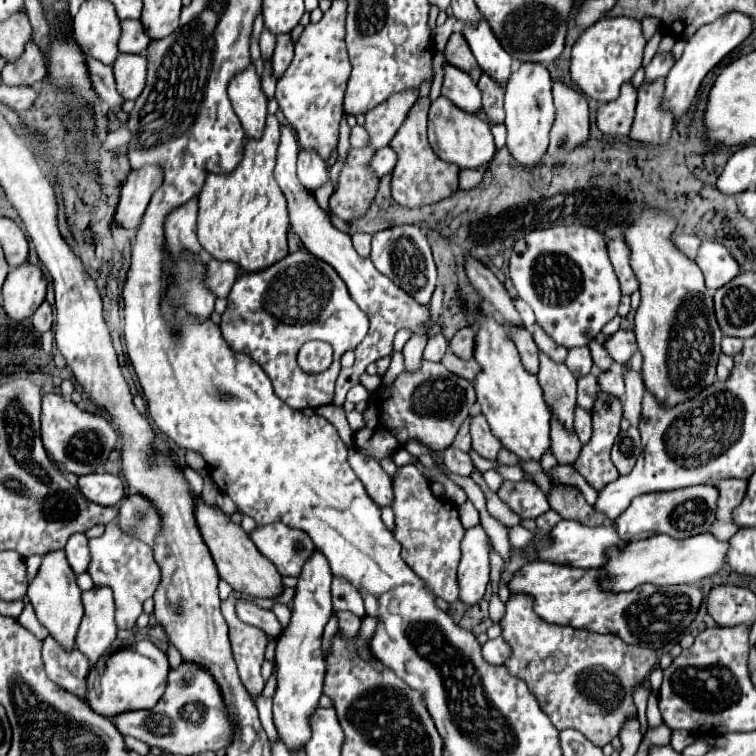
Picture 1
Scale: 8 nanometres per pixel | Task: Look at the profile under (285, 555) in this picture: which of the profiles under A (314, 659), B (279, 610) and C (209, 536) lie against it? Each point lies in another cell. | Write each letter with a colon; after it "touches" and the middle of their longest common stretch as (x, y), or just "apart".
A: touches (304, 562)
B: apart
C: touches (263, 555)

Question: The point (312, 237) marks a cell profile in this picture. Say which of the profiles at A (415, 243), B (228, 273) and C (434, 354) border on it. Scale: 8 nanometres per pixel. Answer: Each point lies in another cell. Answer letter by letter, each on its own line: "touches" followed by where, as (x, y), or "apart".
A: touches (395, 283)
B: apart
C: touches (434, 336)

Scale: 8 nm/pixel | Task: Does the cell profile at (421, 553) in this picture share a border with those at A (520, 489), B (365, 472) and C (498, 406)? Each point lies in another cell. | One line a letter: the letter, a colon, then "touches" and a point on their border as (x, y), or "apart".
A: apart
B: touches (392, 490)
C: apart

